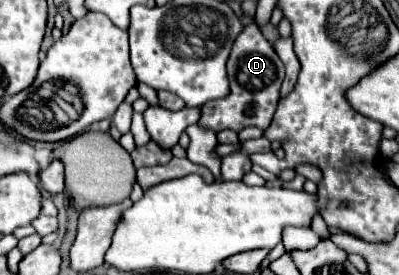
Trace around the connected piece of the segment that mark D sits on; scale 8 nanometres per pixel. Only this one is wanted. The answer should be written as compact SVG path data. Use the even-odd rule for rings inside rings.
M249 23L245 31L239 35L239 39L235 41L229 63L227 63L227 73L229 73L229 83L231 83L229 95L219 101L207 101L203 105L199 125L209 127L213 131L223 131L223 129L241 131L247 125L265 129L273 119L273 113L279 101L279 89L285 77L285 69L277 53L273 51L273 47L269 45L269 41L263 37L257 23Z

